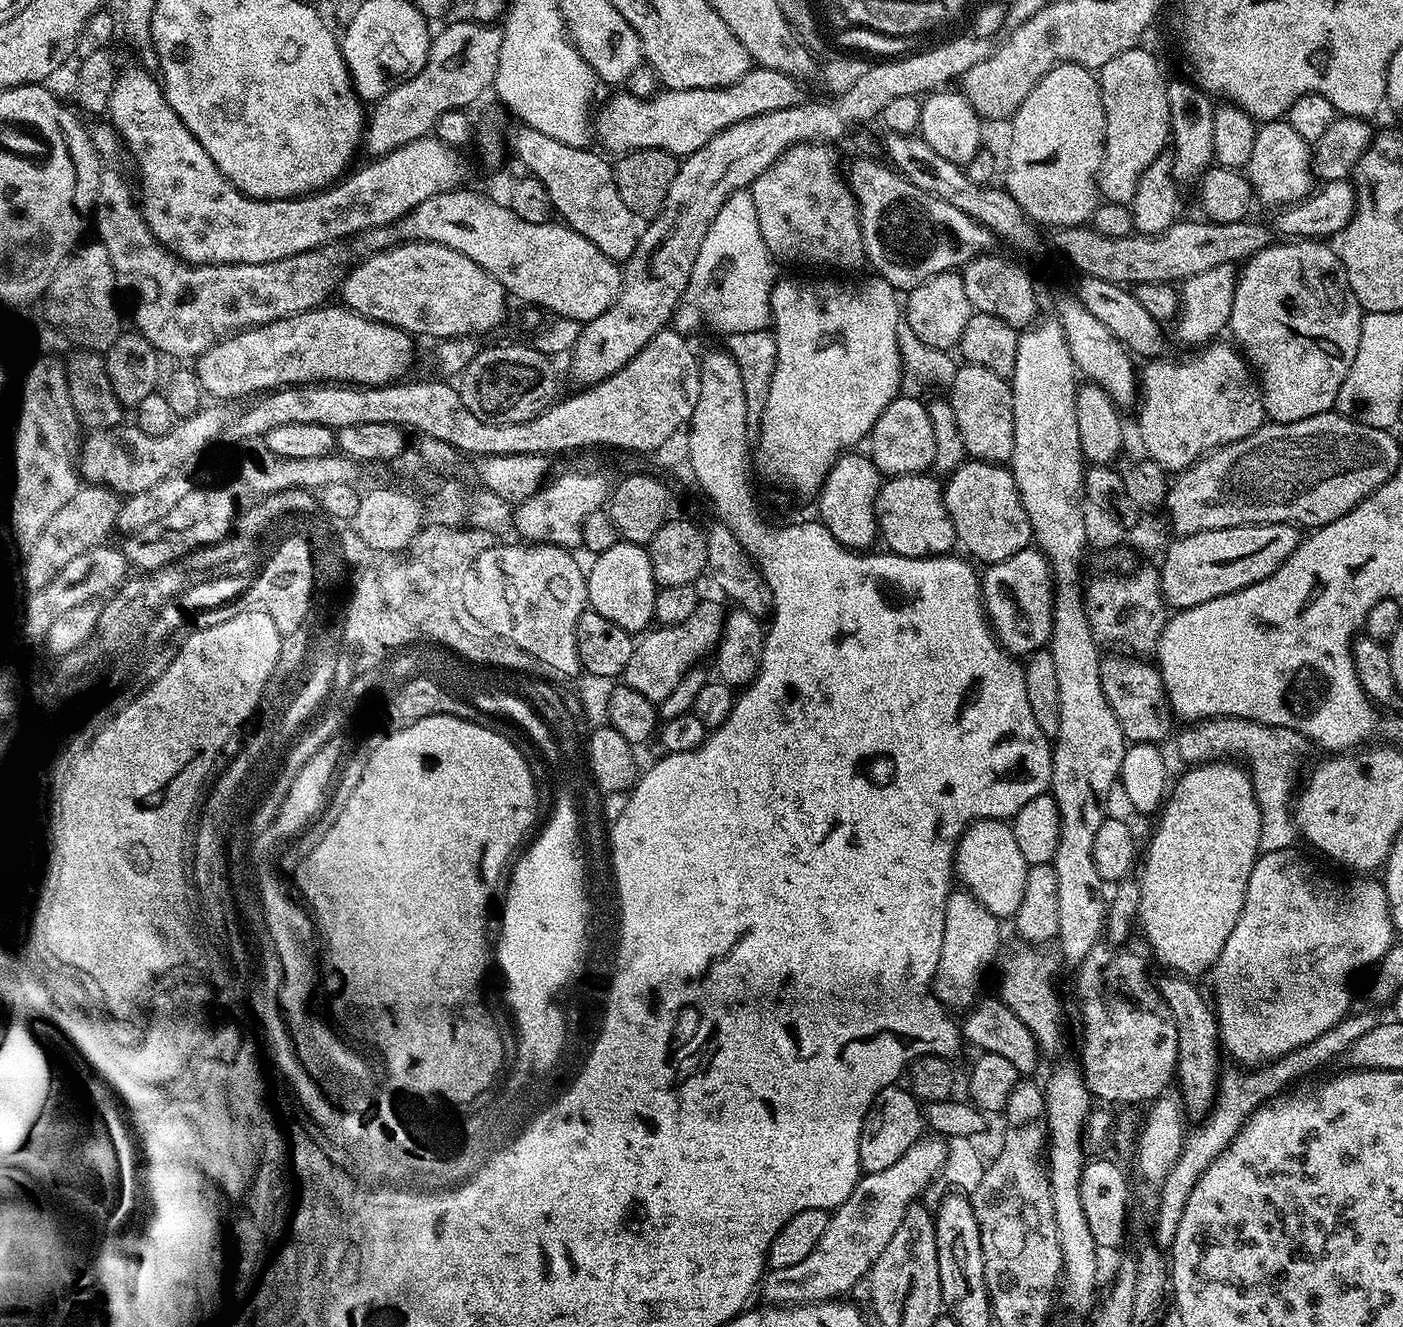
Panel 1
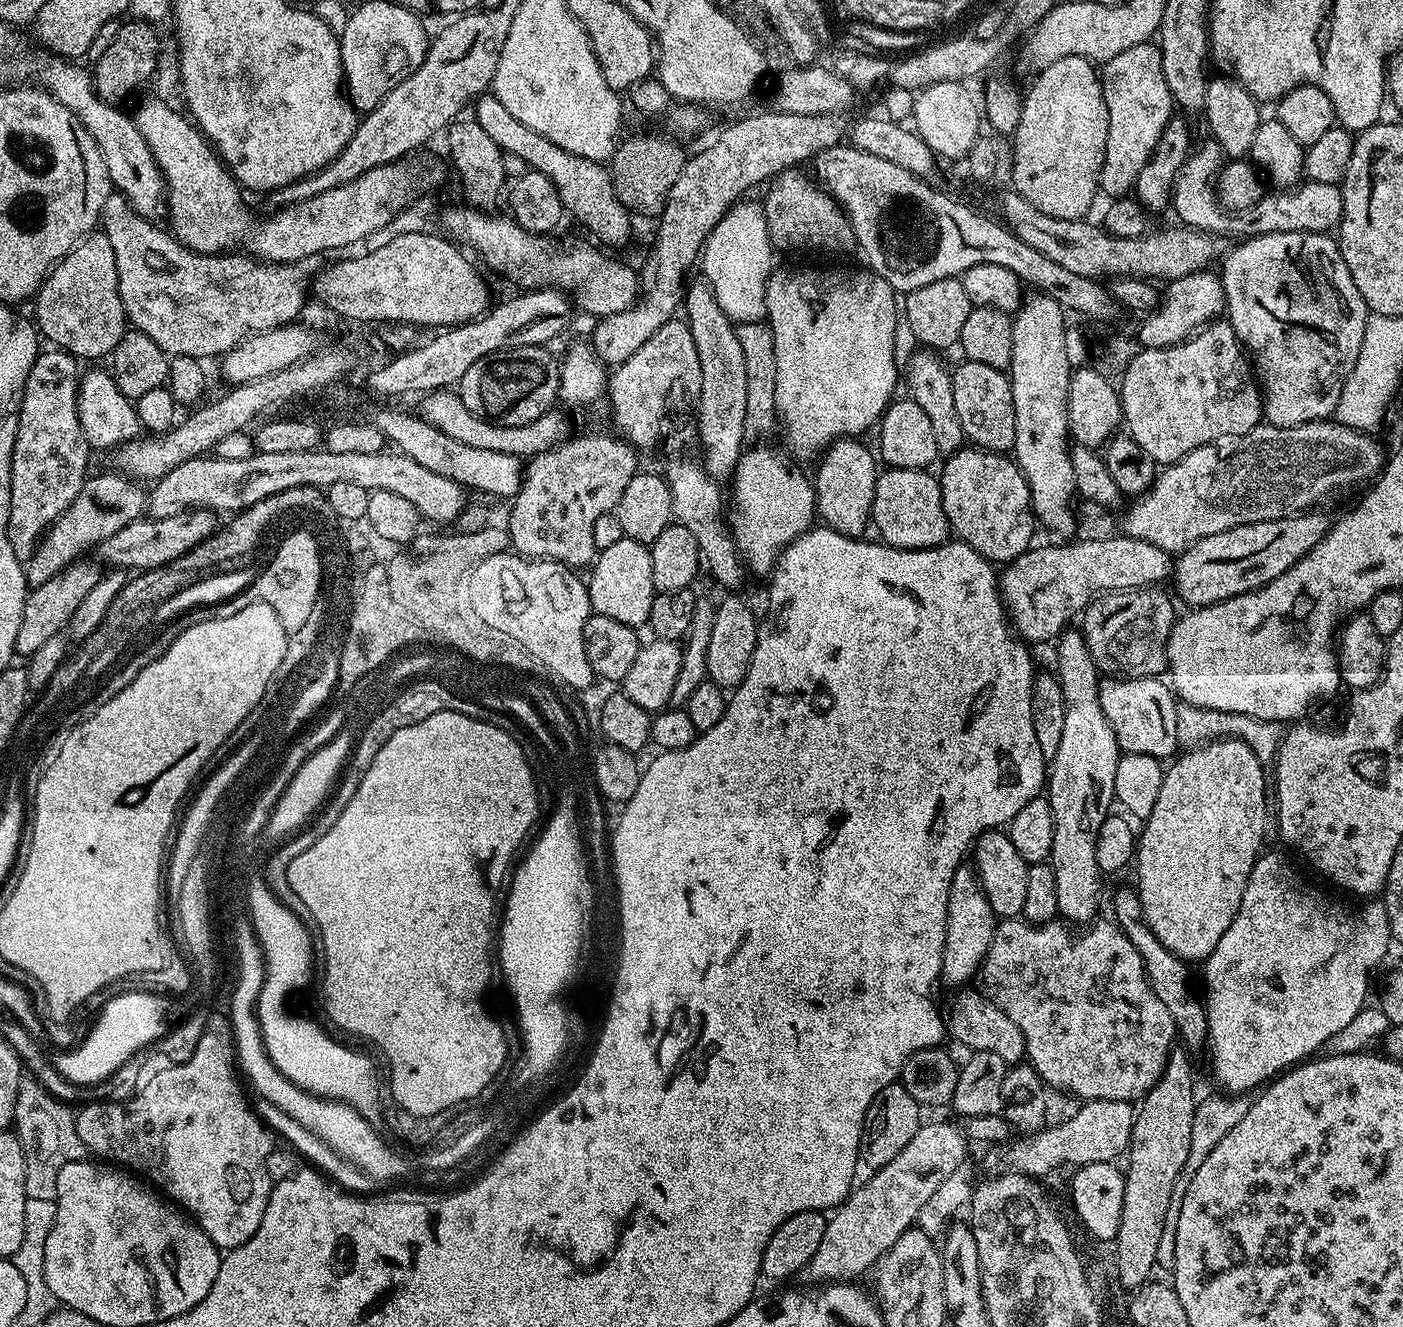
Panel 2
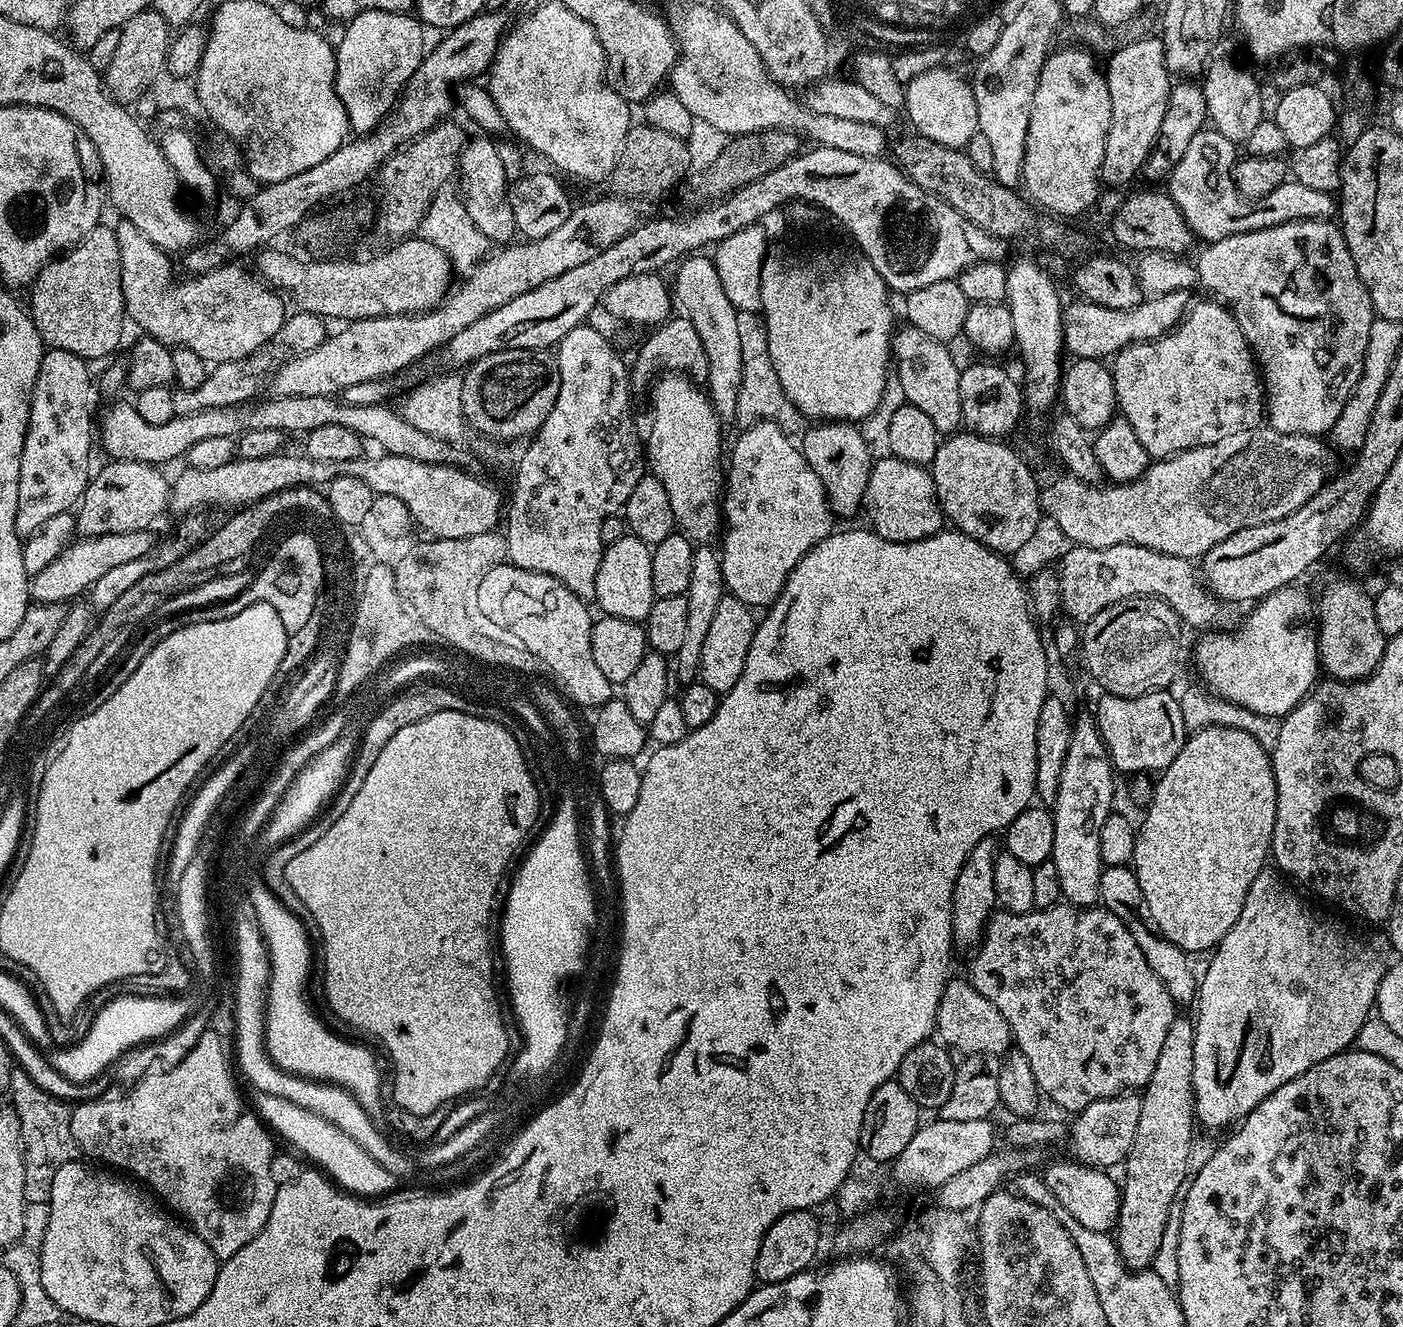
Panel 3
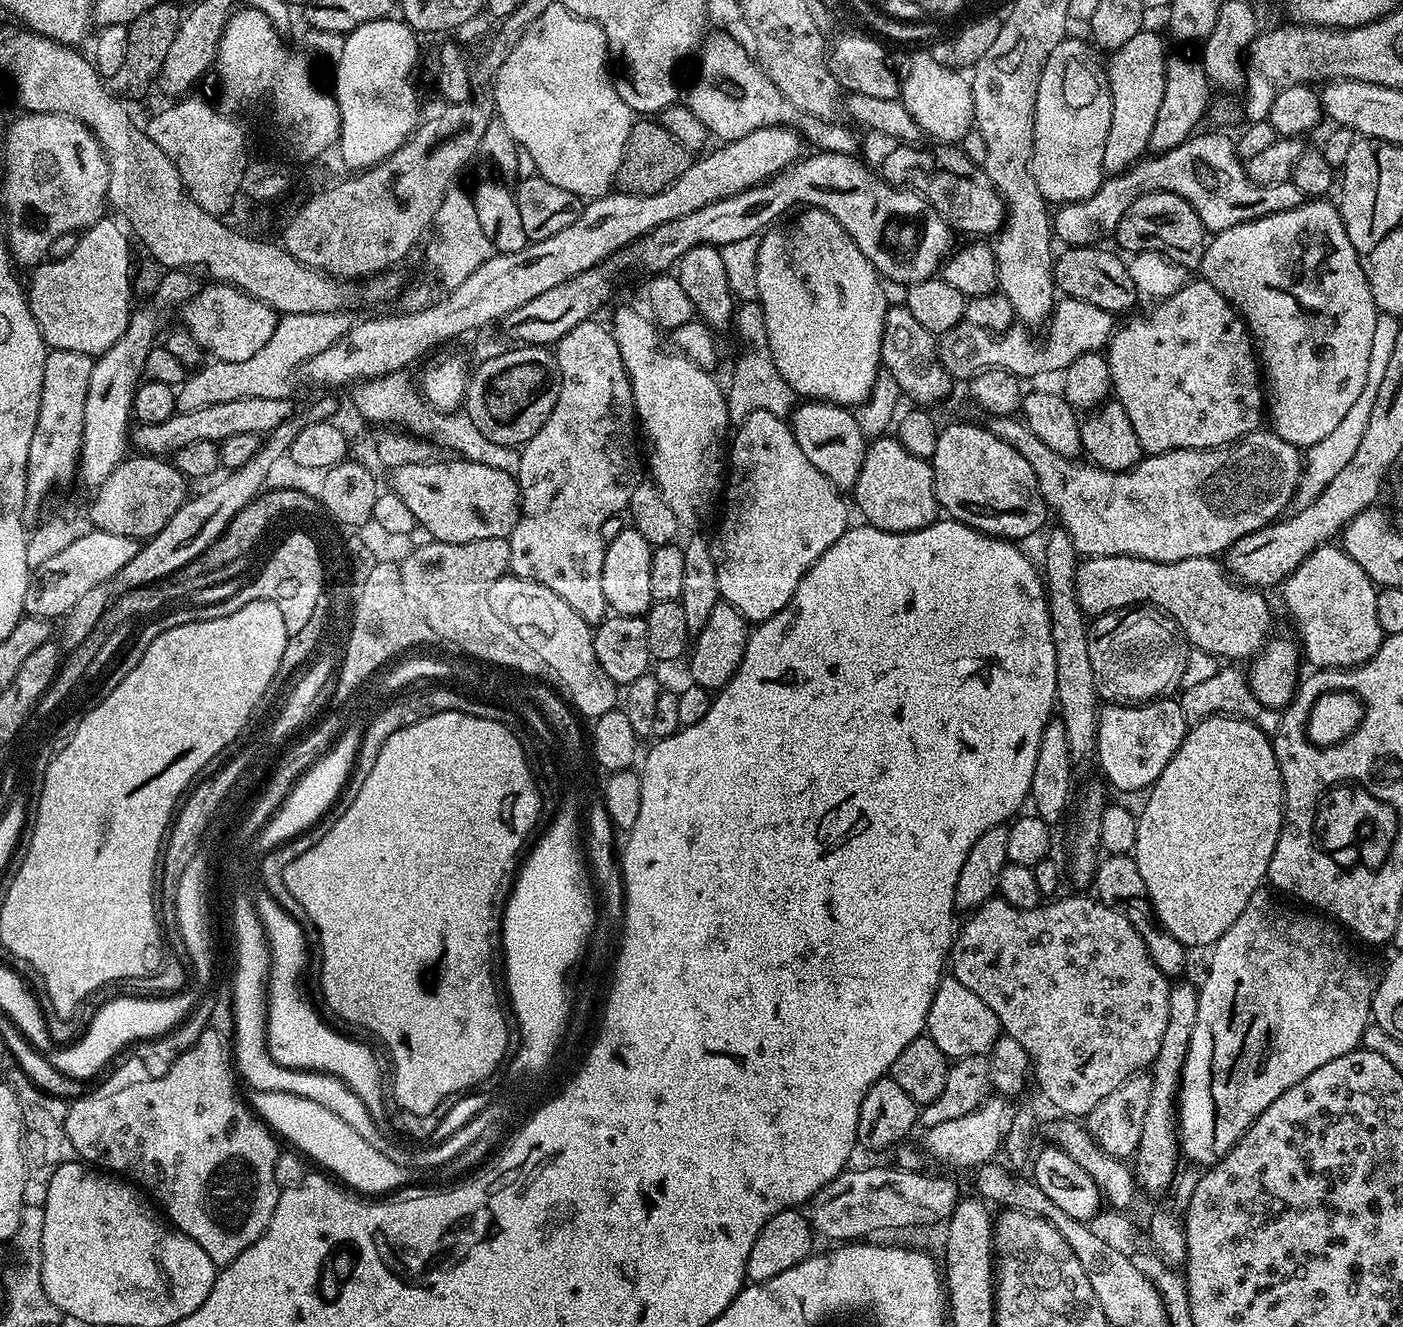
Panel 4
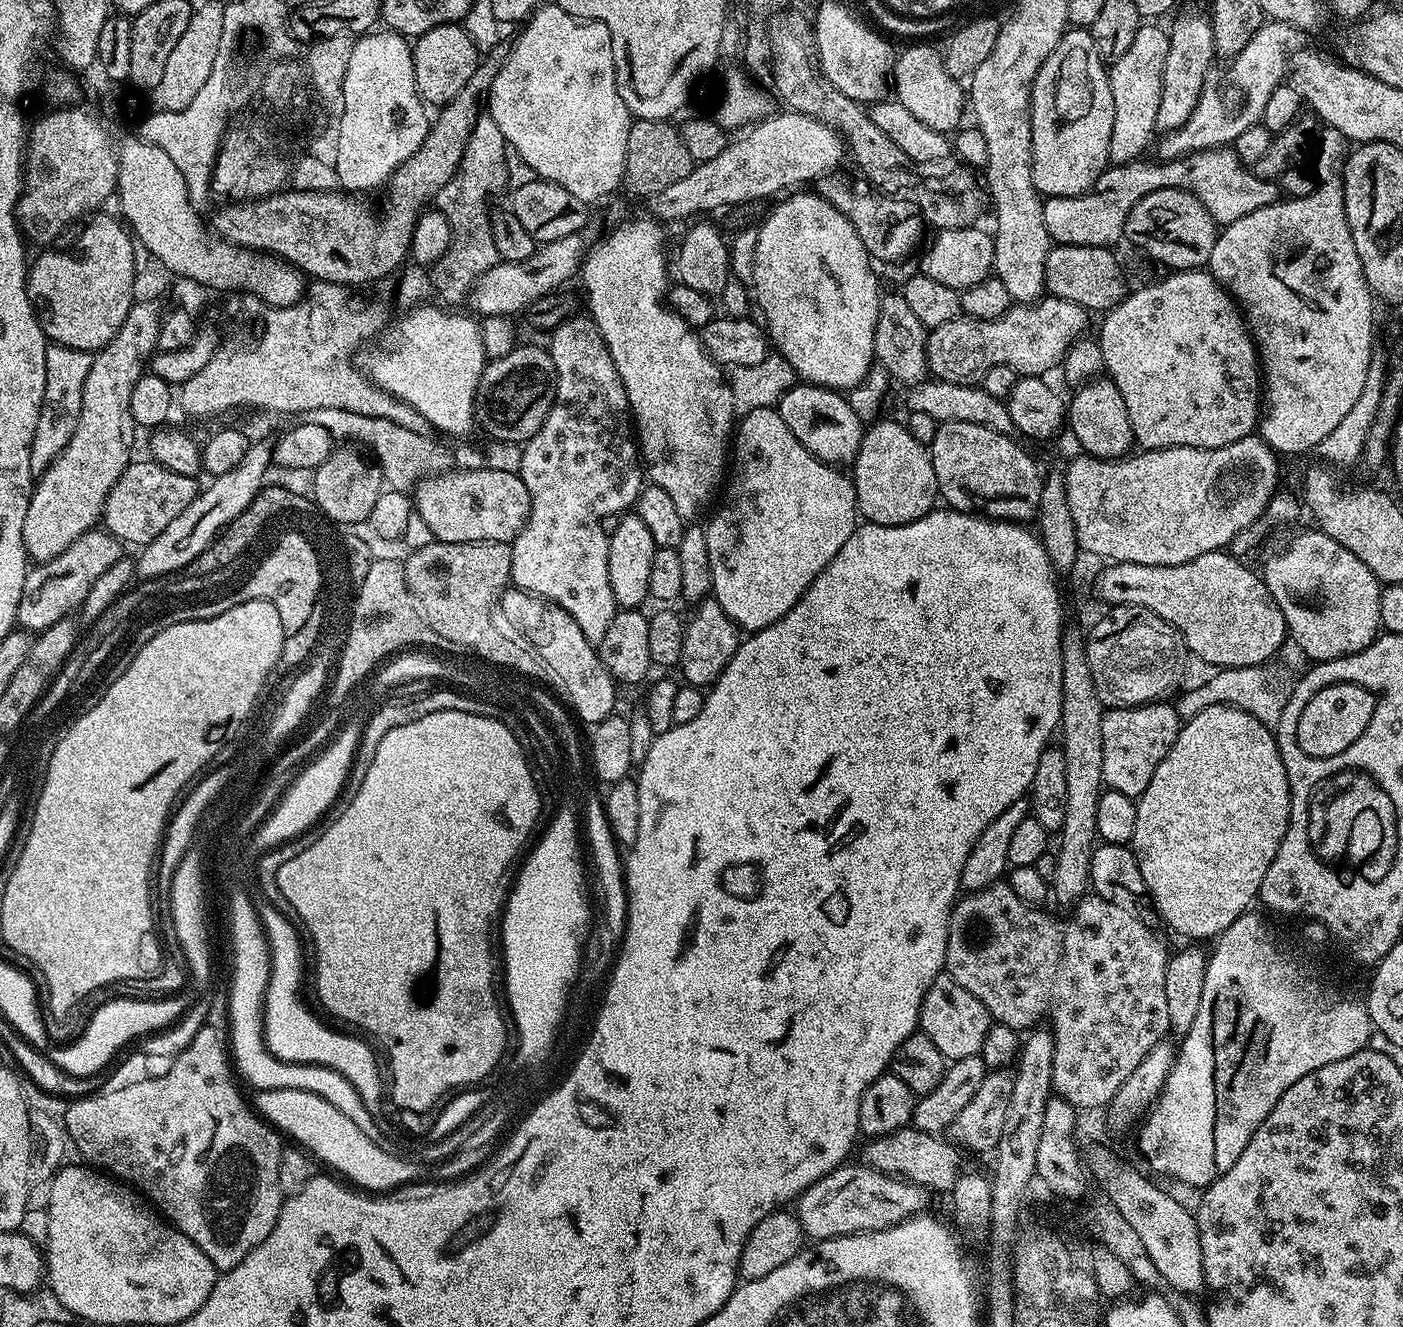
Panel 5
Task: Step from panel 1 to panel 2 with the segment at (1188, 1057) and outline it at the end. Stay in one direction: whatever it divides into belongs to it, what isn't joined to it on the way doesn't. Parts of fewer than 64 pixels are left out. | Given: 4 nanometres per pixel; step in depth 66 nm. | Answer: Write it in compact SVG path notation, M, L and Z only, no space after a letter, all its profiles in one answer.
M1135 887L1118 889L1113 896L1111 893L1110 904L1111 900L1113 912L1111 915L1126 934L1126 938L1130 938L1134 950L1142 954L1148 985L1154 990L1154 994L1158 994L1158 998L1162 998L1162 1002L1166 1002L1166 1010L1170 1010L1170 1018L1174 1018L1174 1026L1183 1047L1189 1050L1203 1049L1208 1039L1208 1009L1205 1001L1201 997L1199 1000L1195 990L1192 989L1192 976L1188 973L1189 965L1170 950L1166 950L1162 942L1158 942L1154 930L1150 930L1150 926L1144 920L1140 894Z

